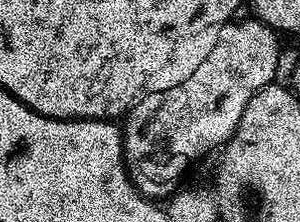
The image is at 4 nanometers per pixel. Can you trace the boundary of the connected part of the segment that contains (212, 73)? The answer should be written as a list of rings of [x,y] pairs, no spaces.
[[[248,16],[244,22],[239,21],[232,20],[218,27],[211,51],[187,80],[177,87],[152,92],[127,111],[121,126],[123,159],[127,161],[127,173],[130,174],[131,181],[143,193],[144,198],[170,199],[171,195],[180,189],[179,181],[182,180],[183,173],[206,150],[211,150],[214,146],[222,147],[231,139],[241,120],[241,112],[245,112],[245,104],[249,104],[249,100],[253,100],[257,91],[263,86],[268,86],[276,77],[275,72],[280,69],[280,35],[254,17]]]

